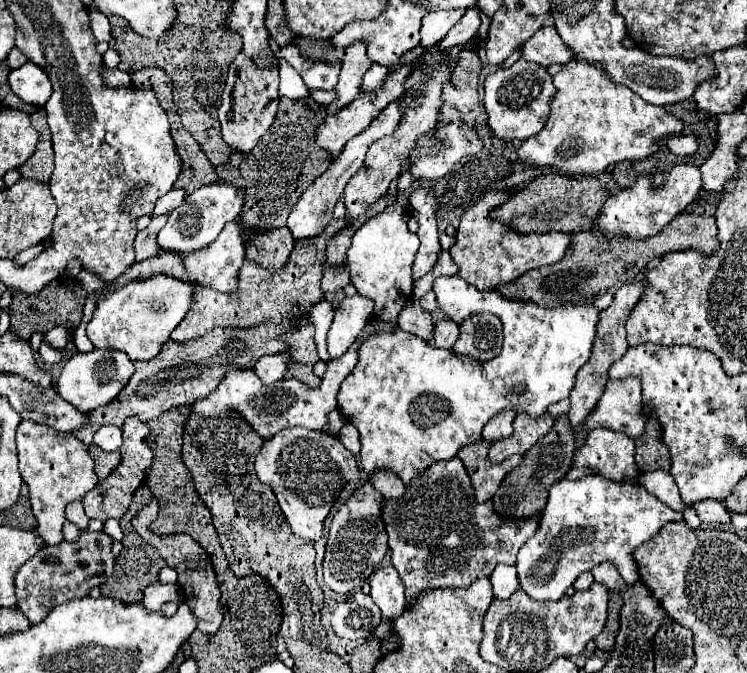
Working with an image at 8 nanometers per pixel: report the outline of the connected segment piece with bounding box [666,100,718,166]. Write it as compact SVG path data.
M684 100L684 102L678 102L678 104L670 104L670 106L666 106L666 110L672 116L676 116L678 120L682 120L686 130L698 138L698 152L694 156L690 156L690 162L700 166L712 154L712 150L716 146L718 116L698 110L694 106L694 100Z

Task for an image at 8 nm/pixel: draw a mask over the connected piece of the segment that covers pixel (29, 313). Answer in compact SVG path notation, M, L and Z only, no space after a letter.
M62 276L58 280L52 280L48 286L44 286L38 294L22 294L14 292L12 294L12 304L8 308L10 312L10 332L16 334L18 338L22 336L24 340L30 338L32 334L46 334L48 330L62 326L68 332L74 332L82 320L82 306L86 300L86 288L76 280Z

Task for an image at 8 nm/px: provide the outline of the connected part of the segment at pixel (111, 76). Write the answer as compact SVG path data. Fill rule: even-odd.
M104 68L104 82L108 86L130 86L132 84L130 74L126 74L126 72L118 70L118 68L114 68L114 70Z

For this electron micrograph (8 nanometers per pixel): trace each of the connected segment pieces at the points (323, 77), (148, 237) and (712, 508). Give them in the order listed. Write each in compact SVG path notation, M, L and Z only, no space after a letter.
M286 46L280 50L278 58L284 58L292 68L298 70L298 74L302 76L304 84L308 88L322 88L322 90L332 90L338 82L338 70L340 70L340 62L328 64L328 62L314 62L314 60L306 60L300 56L298 48L294 46Z
M158 216L152 218L152 222L148 224L148 228L140 230L134 242L134 250L136 250L136 262L142 262L150 256L154 256L158 252L158 244L156 244L156 234L160 232L160 228L166 224L166 216Z
M702 500L702 502L694 502L692 508L696 510L698 518L702 520L702 524L714 524L714 526L722 526L722 524L730 524L730 514L724 508L722 502L718 500Z

